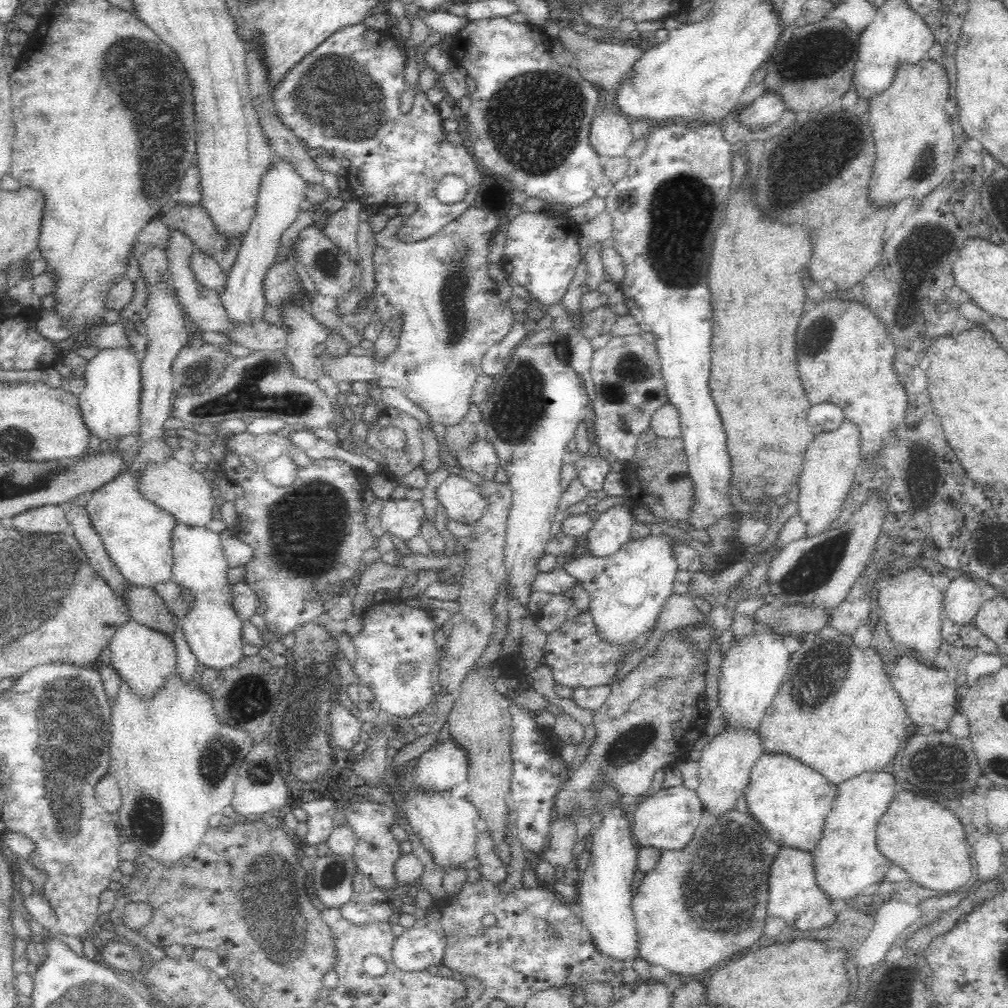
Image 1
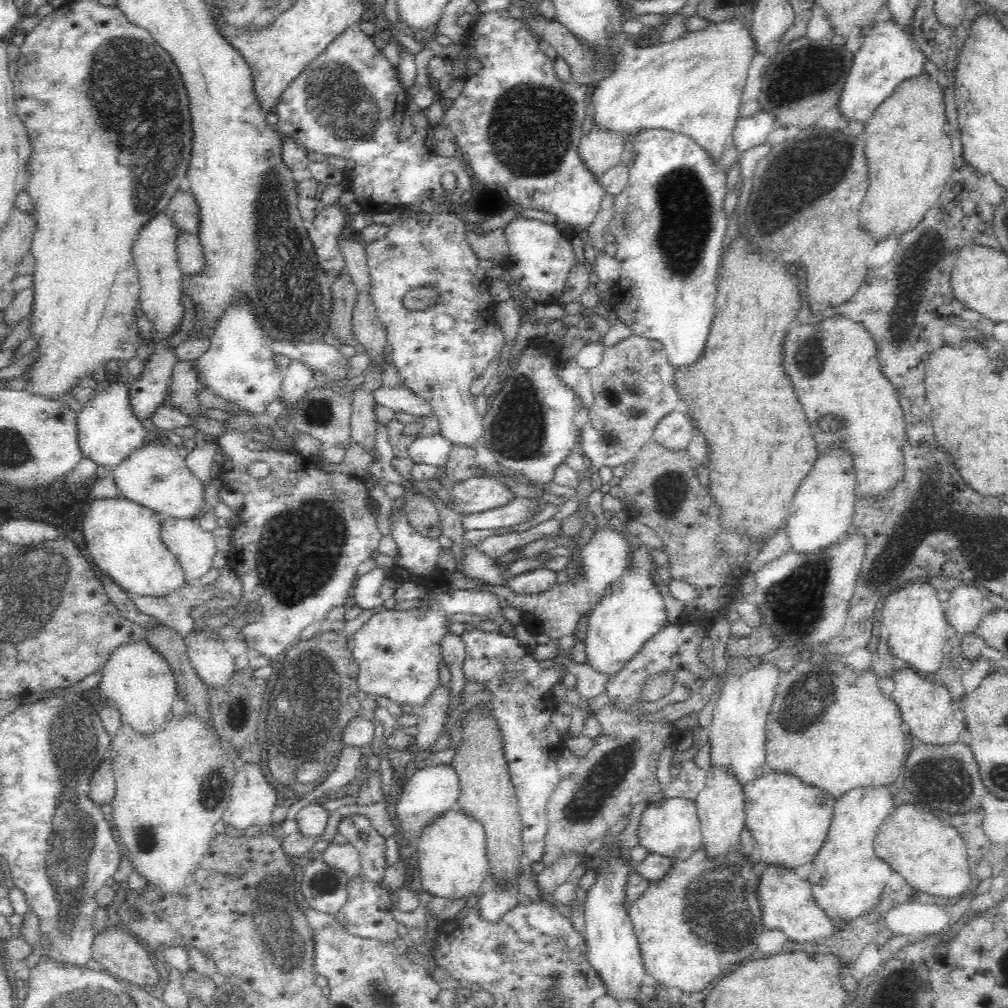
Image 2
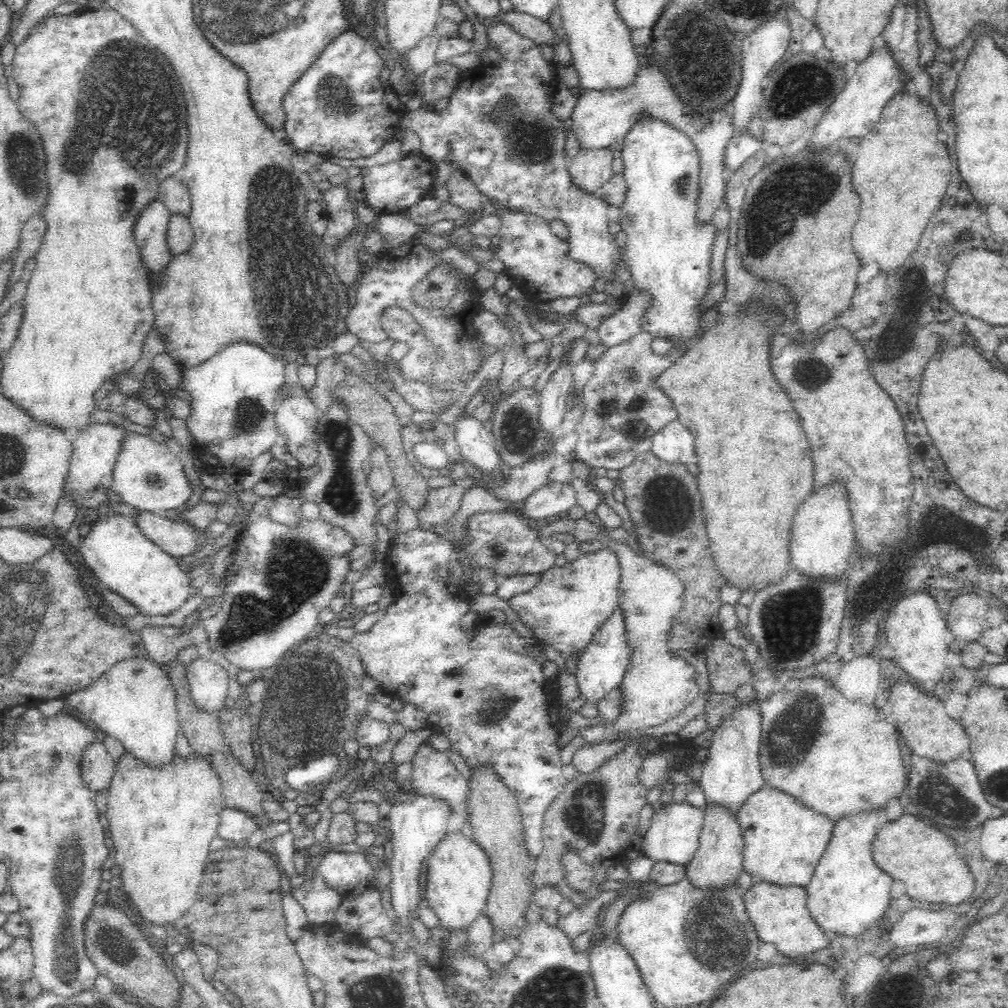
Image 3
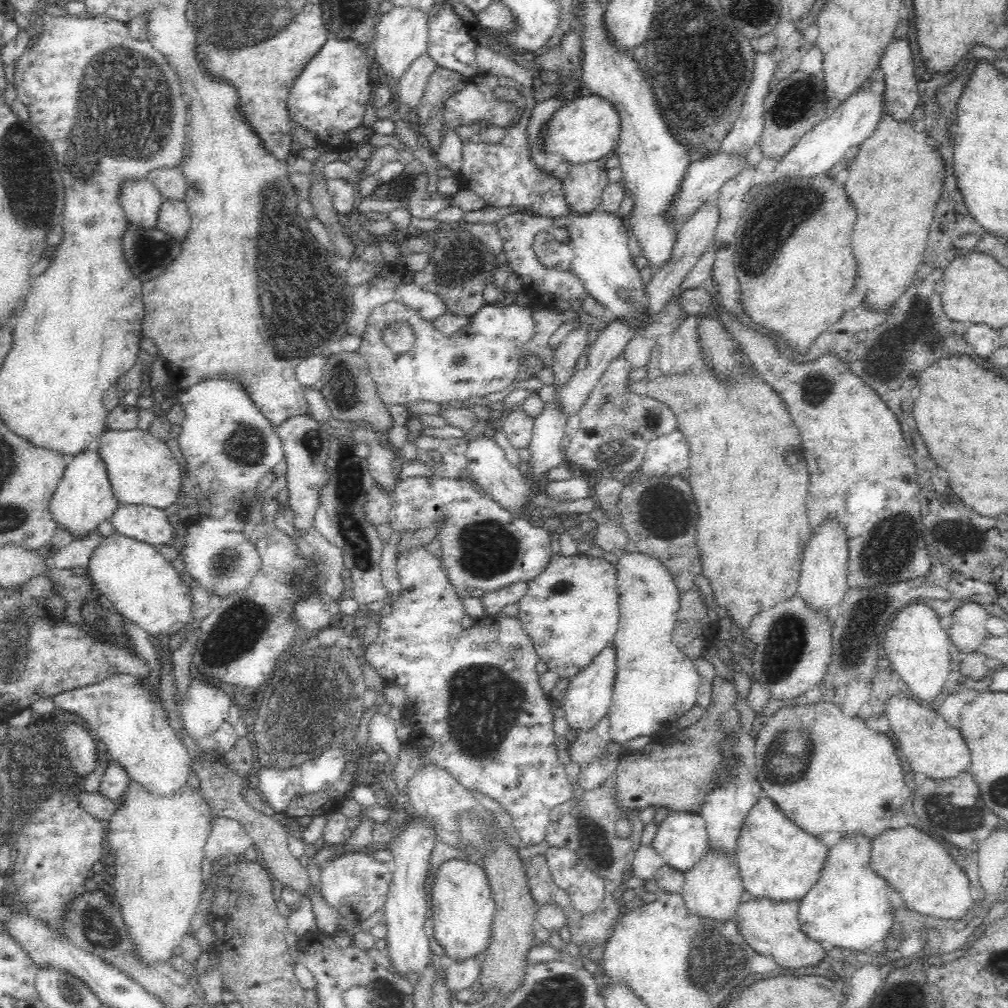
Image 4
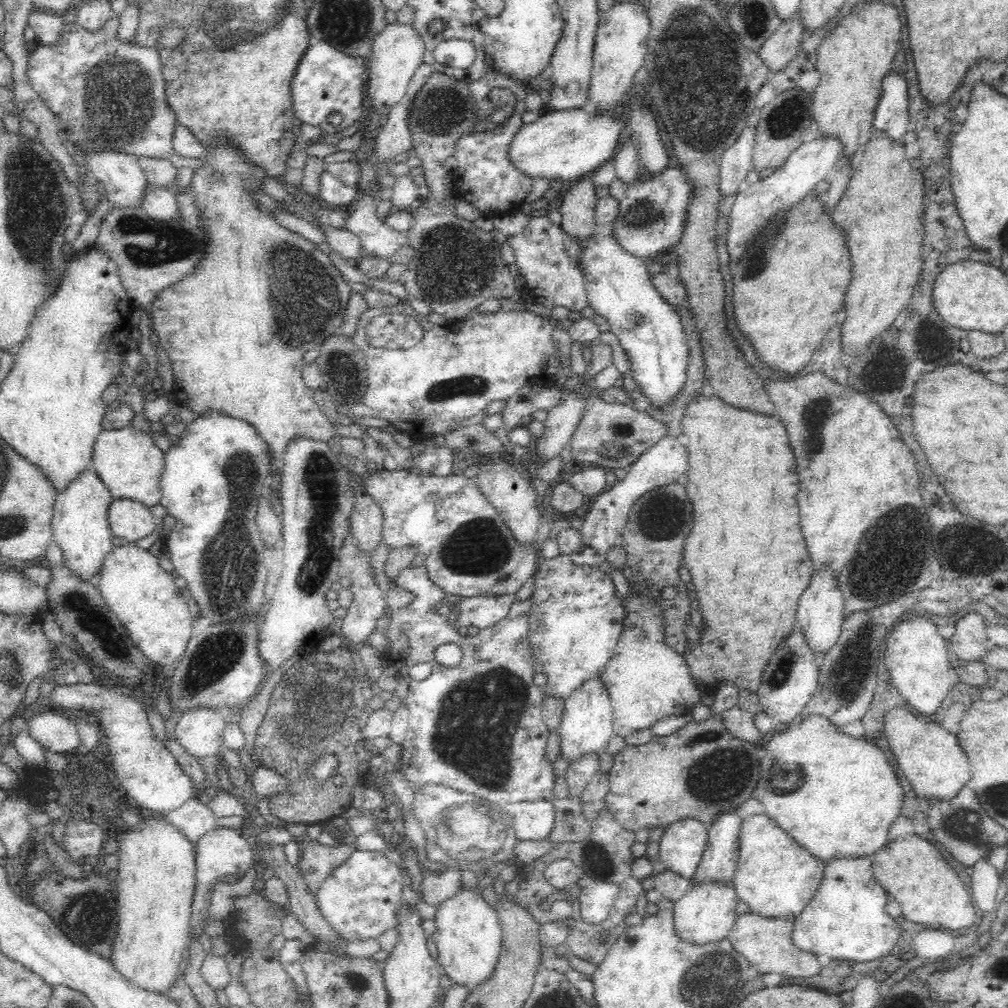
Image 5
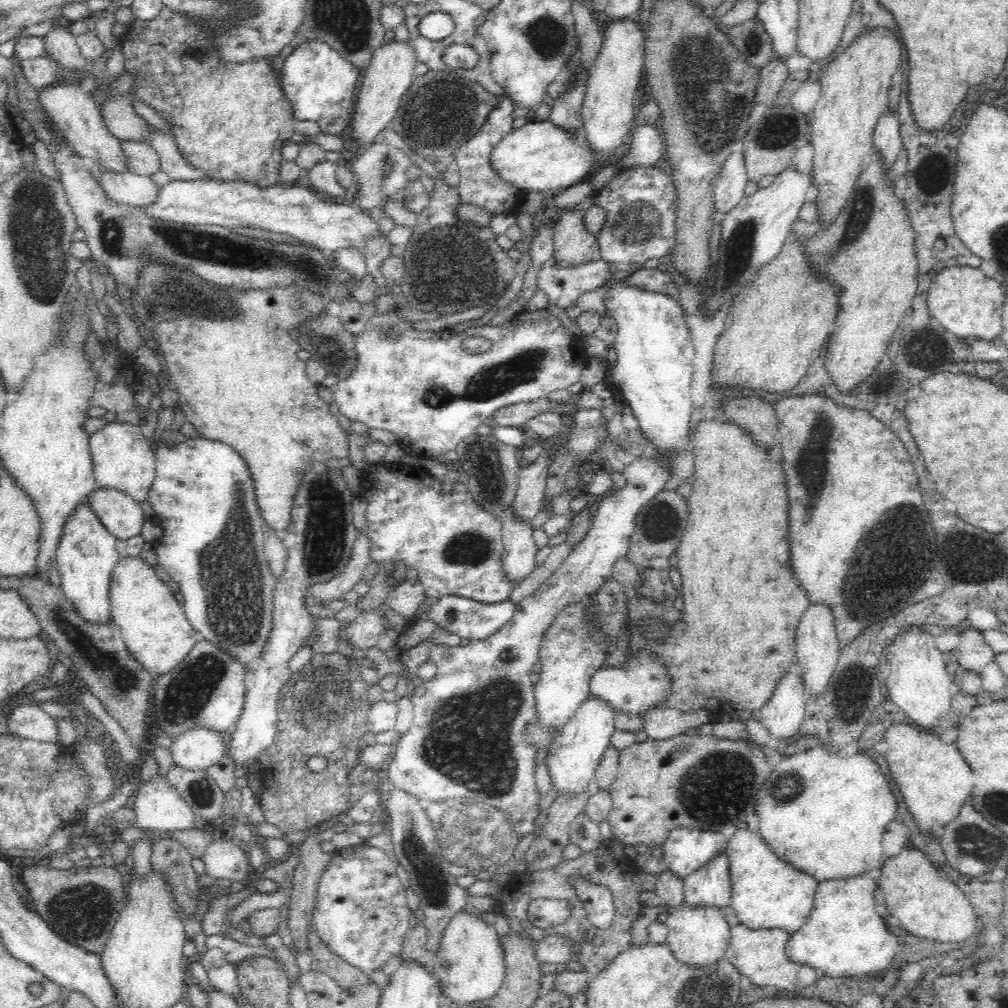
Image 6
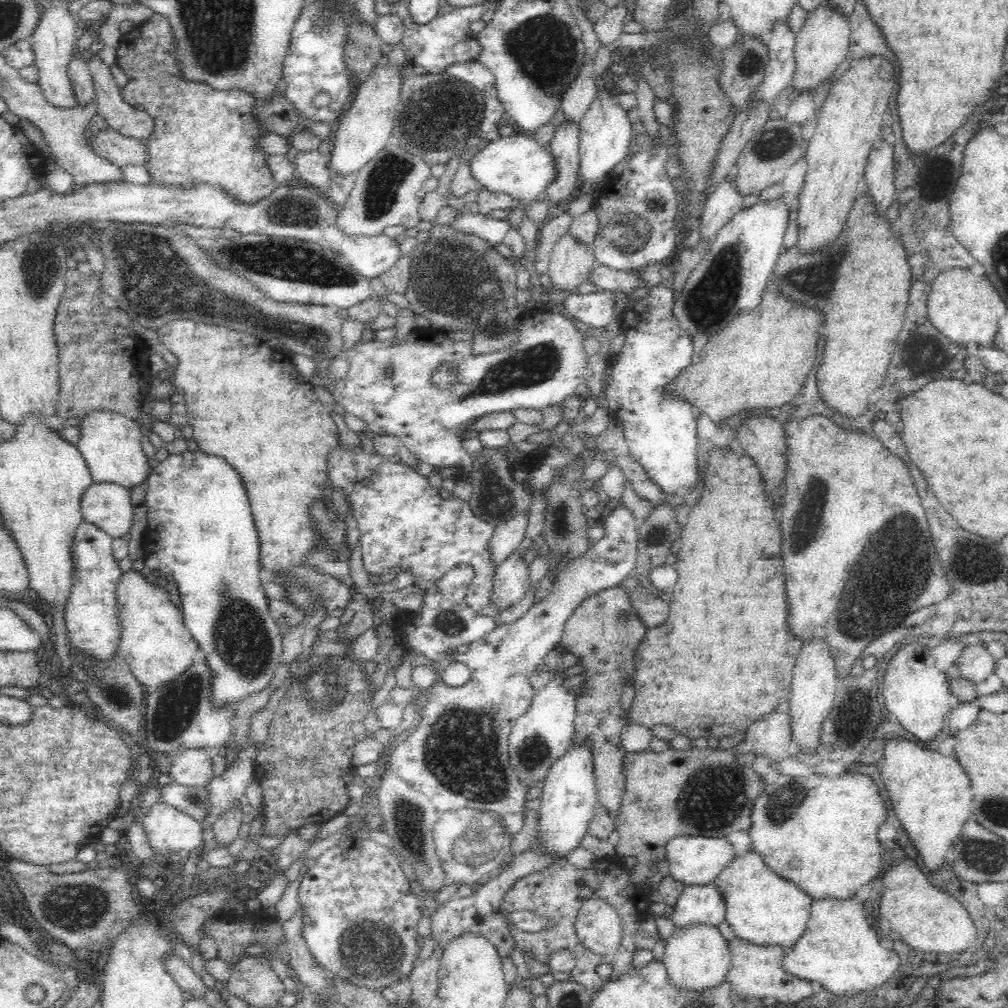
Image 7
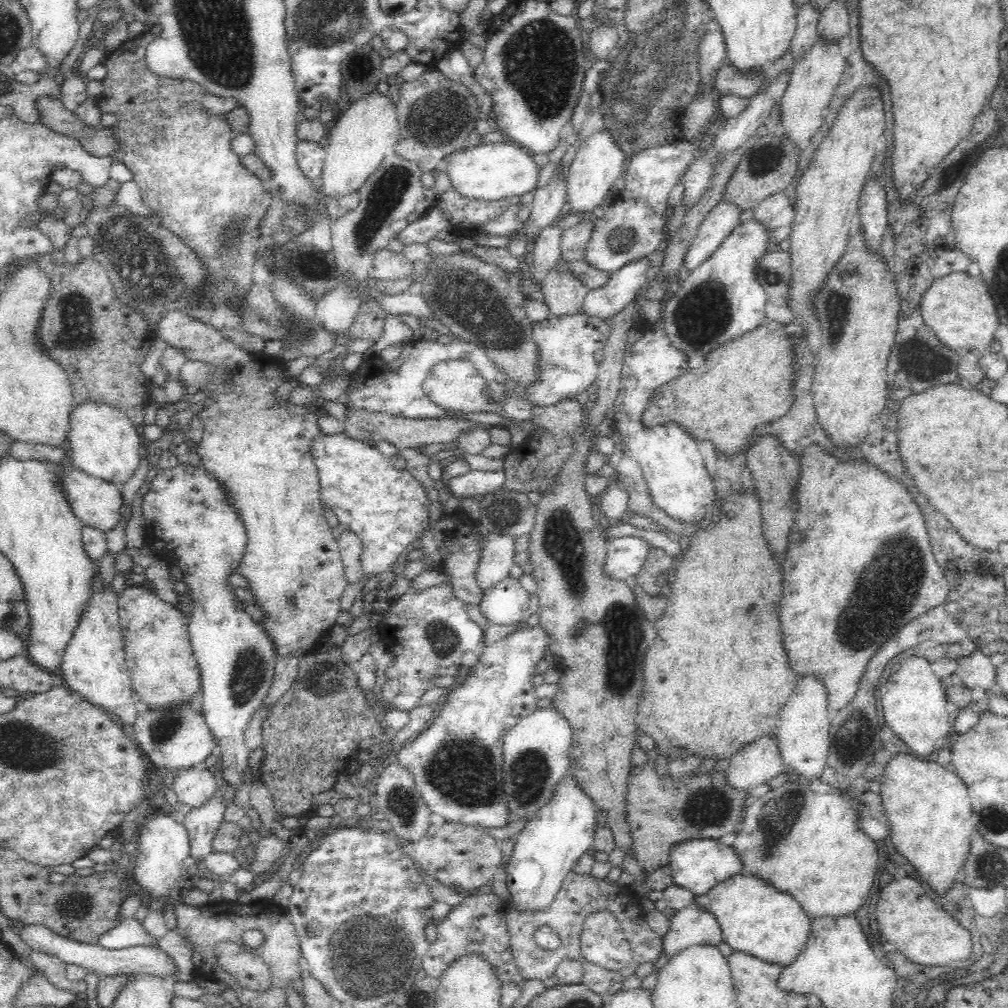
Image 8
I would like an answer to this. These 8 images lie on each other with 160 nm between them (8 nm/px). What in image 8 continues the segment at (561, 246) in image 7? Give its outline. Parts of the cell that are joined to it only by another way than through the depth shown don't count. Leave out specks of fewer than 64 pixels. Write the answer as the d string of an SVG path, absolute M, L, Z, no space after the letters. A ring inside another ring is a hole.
M561 258L558 267L550 269L542 280L544 302L550 307L552 315L577 313L583 296L589 291L574 271L561 266L569 262Z

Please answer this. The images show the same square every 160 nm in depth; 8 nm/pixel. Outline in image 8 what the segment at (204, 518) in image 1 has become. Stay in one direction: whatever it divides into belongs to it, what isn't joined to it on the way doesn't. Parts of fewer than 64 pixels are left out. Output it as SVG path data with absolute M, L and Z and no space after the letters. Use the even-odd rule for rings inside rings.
M86 402L73 407L70 412L68 430L68 447L72 463L84 474L107 480L115 485L123 485L132 478L136 468L140 464L142 446L145 444L143 435L136 431L135 424L127 417L125 412L116 407L102 403Z

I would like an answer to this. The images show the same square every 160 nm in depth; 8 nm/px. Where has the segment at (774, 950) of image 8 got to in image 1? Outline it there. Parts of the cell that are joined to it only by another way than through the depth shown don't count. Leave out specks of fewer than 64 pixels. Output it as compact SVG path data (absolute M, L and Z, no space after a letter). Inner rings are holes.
M766 751L751 769L749 781L743 790L750 813L756 815L756 819L768 828L770 836L784 836L786 845L793 848L814 850L820 840L826 815L830 812L836 798L837 786L816 768L804 764L798 757L783 752Z

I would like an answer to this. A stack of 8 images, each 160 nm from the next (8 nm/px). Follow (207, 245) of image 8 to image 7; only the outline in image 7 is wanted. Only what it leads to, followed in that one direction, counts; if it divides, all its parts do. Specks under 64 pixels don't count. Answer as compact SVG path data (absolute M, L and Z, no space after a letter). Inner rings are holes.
M154 13L152 18L148 18L146 22L140 24L134 24L134 26L121 36L117 46L117 54L114 58L114 62L125 72L125 75L128 77L129 84L121 90L123 100L135 108L143 108L143 110L154 118L156 124L155 136L148 142L150 155L148 158L147 169L152 177L152 183L174 183L182 184L188 186L194 183L212 183L218 184L220 187L225 188L226 192L229 192L230 195L244 201L257 201L265 196L268 196L276 186L274 186L274 176L270 171L269 159L270 154L263 150L263 139L269 136L268 130L262 128L262 124L258 124L260 120L256 118L256 112L254 112L254 105L257 101L257 96L249 89L243 88L226 88L226 89L216 89L212 86L209 86L204 81L195 81L186 79L182 75L181 68L181 57L178 56L178 44L176 44L176 35L170 21L166 18L166 15Z

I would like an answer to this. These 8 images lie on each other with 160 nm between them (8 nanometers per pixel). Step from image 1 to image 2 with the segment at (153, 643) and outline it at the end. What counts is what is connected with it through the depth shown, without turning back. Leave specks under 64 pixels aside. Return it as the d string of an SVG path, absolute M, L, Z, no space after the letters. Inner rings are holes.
M145 638L127 641L112 650L95 689L98 703L106 702L106 699L113 702L118 706L122 720L128 720L132 727L146 733L161 725L172 712L177 694L177 681L170 663Z

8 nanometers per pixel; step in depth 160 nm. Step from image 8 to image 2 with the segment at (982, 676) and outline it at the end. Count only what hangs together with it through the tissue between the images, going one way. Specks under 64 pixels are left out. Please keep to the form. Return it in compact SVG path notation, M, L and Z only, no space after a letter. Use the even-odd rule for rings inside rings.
M960 584L952 590L950 599L944 604L946 620L956 635L973 633L985 613L982 596L974 586Z

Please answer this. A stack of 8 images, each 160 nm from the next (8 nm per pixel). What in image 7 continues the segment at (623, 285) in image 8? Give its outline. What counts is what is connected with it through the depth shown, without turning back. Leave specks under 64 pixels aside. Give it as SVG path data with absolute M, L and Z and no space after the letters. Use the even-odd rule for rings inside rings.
M614 292L570 293L562 302L564 316L573 316L592 328L602 328L614 320Z

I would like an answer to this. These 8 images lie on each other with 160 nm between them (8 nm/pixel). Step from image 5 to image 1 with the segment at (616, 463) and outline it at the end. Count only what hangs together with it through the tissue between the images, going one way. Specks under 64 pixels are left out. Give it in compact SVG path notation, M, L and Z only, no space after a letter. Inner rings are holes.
M640 334L614 336L606 346L593 352L591 363L590 370L595 383L595 398L592 400L595 421L593 427L589 426L589 433L595 434L595 438L591 437L591 440L599 447L606 447L618 460L627 462L634 456L638 435L651 426L654 411L668 401L657 346L646 342Z

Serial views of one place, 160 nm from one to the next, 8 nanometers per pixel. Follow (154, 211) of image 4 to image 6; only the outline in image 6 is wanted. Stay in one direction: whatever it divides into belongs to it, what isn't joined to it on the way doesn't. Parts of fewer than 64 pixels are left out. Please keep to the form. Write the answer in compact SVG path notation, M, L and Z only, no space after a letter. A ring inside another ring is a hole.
M57 85L56 87L40 90L41 102L45 110L60 129L62 137L74 150L74 153L82 159L86 159L93 164L96 162L101 172L108 174L128 174L128 156L126 155L123 143L114 139L104 127L102 116L94 101L90 99L87 92L82 89L74 89L68 85Z

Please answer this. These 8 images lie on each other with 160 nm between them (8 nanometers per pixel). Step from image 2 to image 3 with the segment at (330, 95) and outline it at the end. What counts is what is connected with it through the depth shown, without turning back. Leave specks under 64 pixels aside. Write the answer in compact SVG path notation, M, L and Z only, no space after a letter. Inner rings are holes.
M348 30L336 36L286 92L282 102L286 118L283 131L294 149L326 155L328 158L368 158L391 142L394 133L399 130L401 120L408 112L406 97L396 94L390 85L382 85L380 72L384 68L384 60L376 52L375 42L358 36L356 32L358 30ZM419 149L418 152L406 153L401 160L362 168L359 176L362 176L365 203L375 212L403 212L409 206L420 202L425 196L432 195L436 188L434 182L438 178L435 163L430 158L424 157Z

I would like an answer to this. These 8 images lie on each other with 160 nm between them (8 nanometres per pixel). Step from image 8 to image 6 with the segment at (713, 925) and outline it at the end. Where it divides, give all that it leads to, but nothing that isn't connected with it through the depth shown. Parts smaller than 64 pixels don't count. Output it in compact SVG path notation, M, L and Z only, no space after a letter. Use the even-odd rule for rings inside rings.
M727 845L700 868L685 876L684 902L689 905L729 906L733 884L730 880L730 857Z

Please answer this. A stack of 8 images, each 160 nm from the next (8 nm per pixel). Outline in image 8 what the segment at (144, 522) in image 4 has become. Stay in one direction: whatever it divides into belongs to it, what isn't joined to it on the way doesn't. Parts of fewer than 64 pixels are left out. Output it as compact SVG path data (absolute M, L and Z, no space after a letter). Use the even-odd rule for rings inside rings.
M68 454L65 457L66 464L69 464L68 474L62 478L65 484L65 491L68 493L70 505L74 513L82 521L83 526L98 528L98 530L108 533L116 524L122 520L122 506L124 506L124 496L122 496L121 486L112 484L101 478L88 476L72 463L72 457Z

